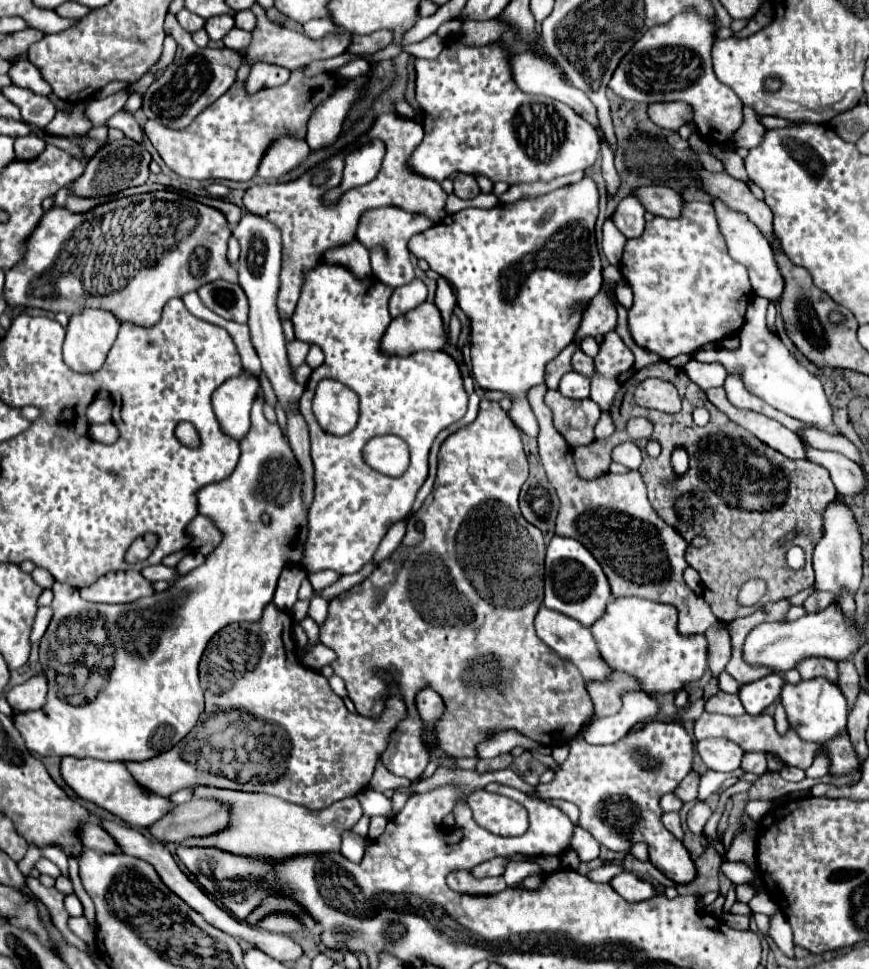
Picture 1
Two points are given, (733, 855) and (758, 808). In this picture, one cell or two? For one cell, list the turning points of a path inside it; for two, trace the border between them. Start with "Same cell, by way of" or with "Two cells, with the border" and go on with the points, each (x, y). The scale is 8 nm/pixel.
Two cells, with the border (744, 811), (757, 824)

